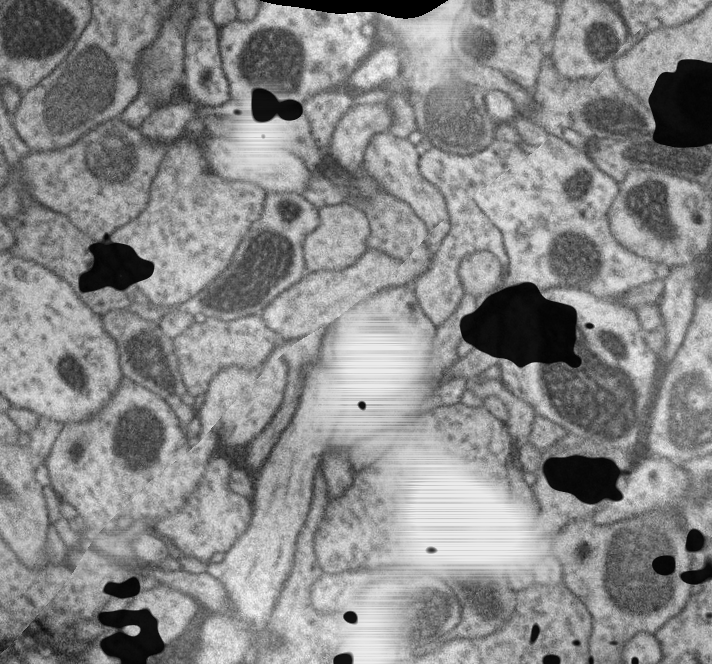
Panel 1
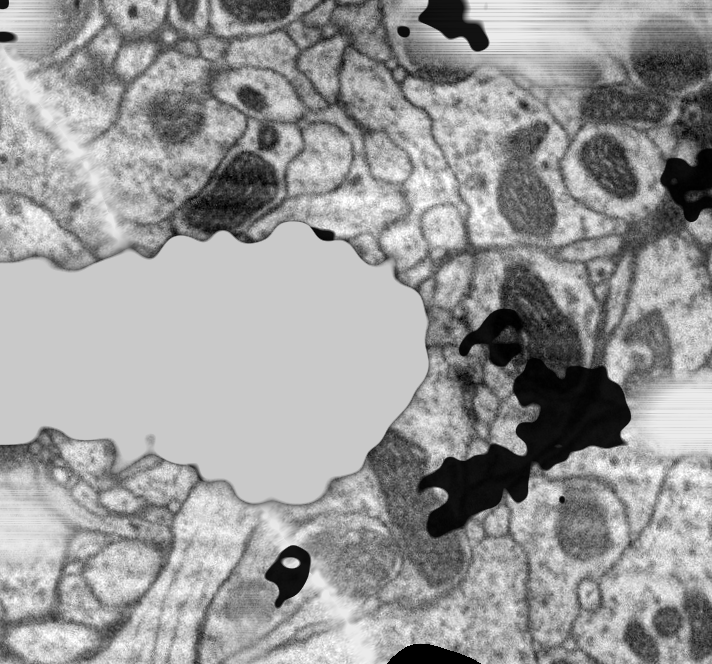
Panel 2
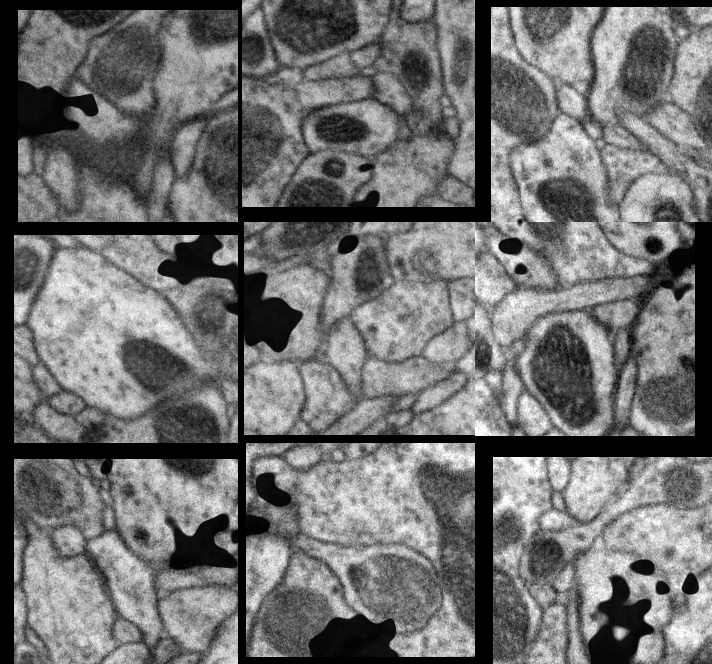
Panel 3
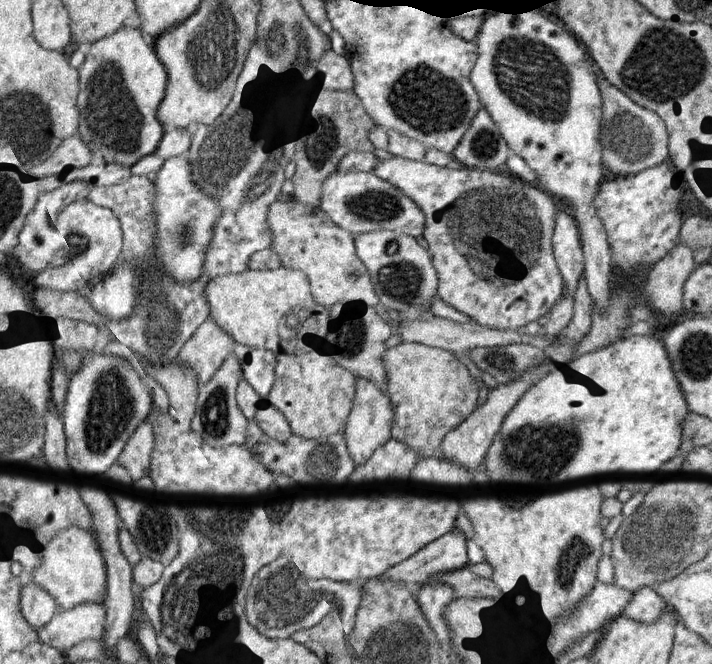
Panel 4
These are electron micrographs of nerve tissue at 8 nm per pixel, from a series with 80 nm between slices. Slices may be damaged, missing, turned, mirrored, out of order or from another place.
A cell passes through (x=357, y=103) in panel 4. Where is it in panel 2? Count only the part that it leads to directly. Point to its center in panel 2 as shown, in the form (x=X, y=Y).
(x=362, y=23)

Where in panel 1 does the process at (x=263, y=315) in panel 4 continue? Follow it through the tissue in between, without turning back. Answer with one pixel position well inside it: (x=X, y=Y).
(x=321, y=299)

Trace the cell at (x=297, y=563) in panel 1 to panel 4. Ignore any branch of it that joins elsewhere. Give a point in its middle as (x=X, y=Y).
(x=390, y=654)

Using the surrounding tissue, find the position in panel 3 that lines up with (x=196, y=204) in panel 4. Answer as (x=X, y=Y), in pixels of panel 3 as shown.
(x=547, y=167)

